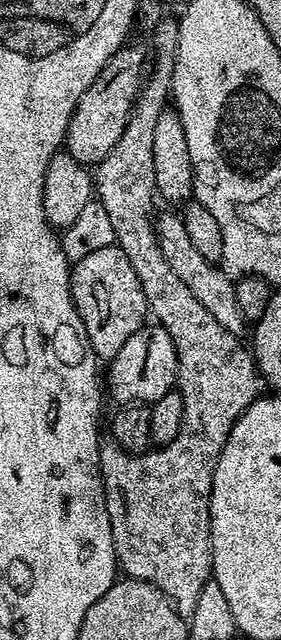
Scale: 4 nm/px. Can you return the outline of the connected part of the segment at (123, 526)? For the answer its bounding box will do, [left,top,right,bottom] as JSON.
[94,20,258,616]

